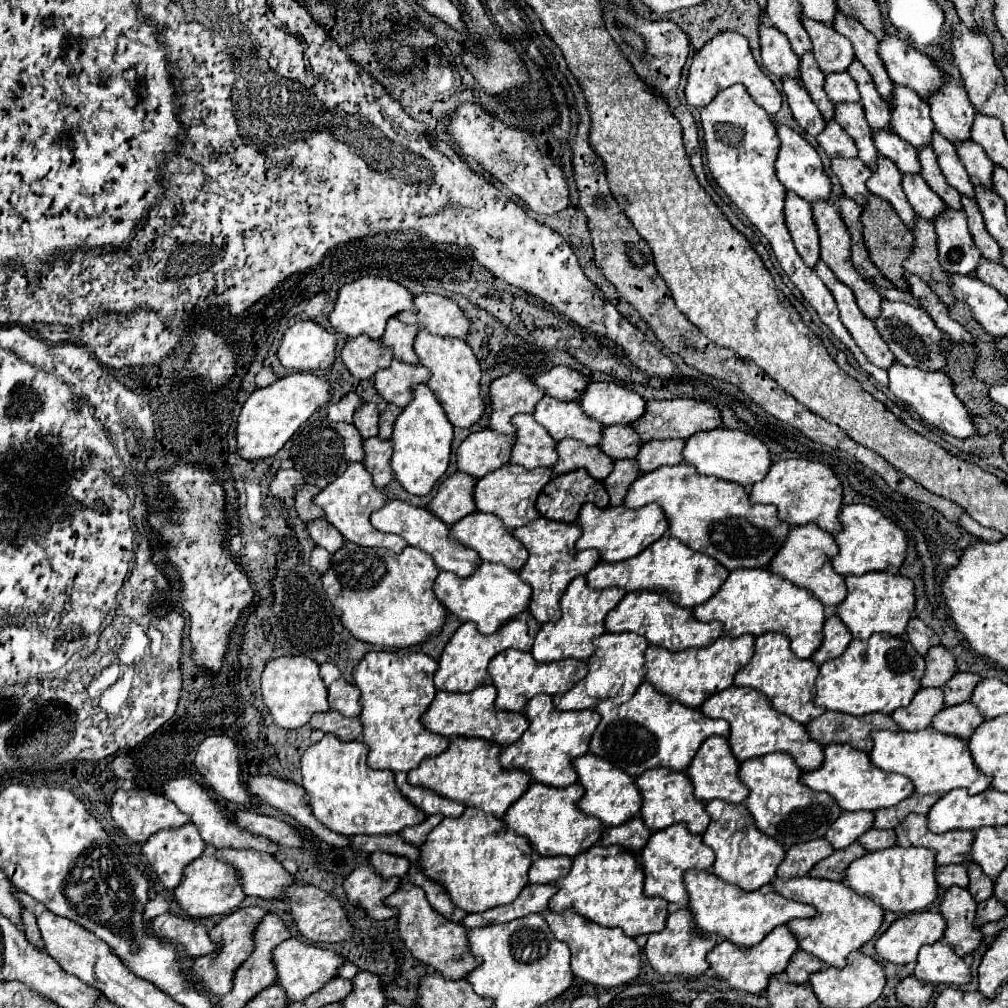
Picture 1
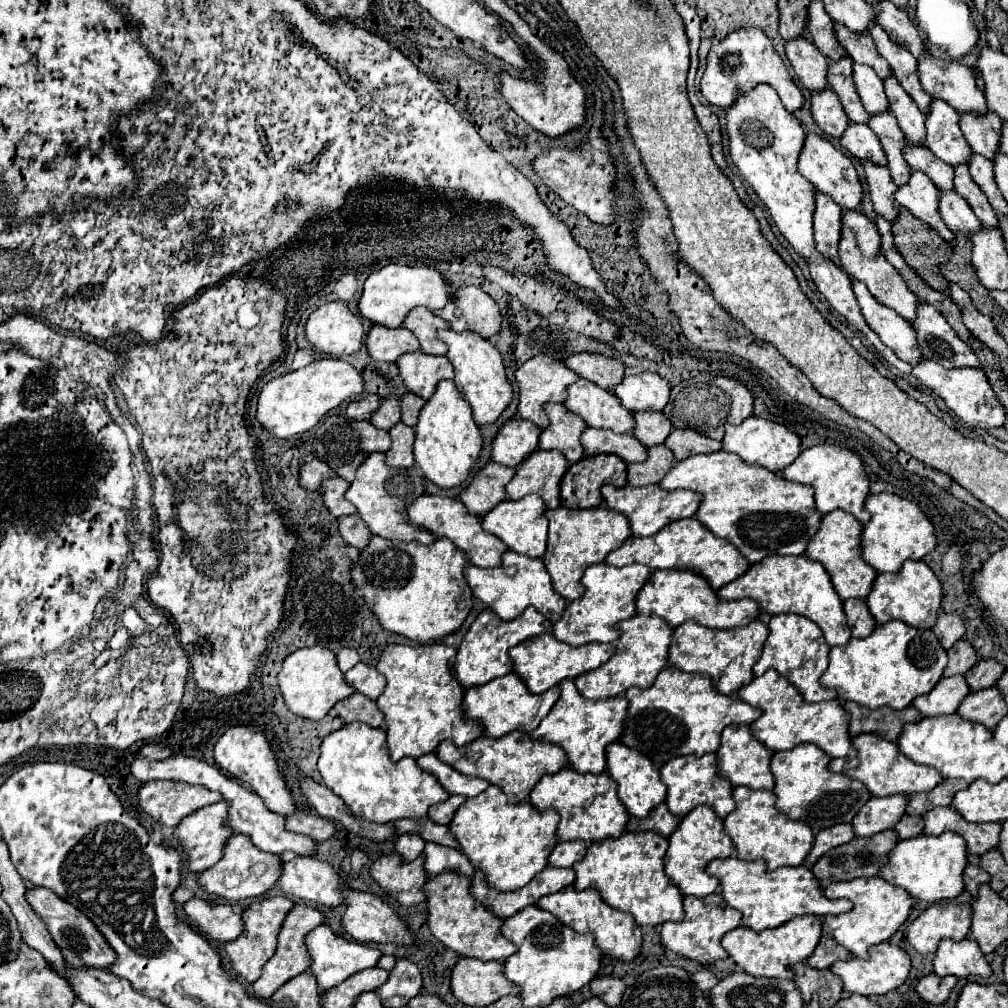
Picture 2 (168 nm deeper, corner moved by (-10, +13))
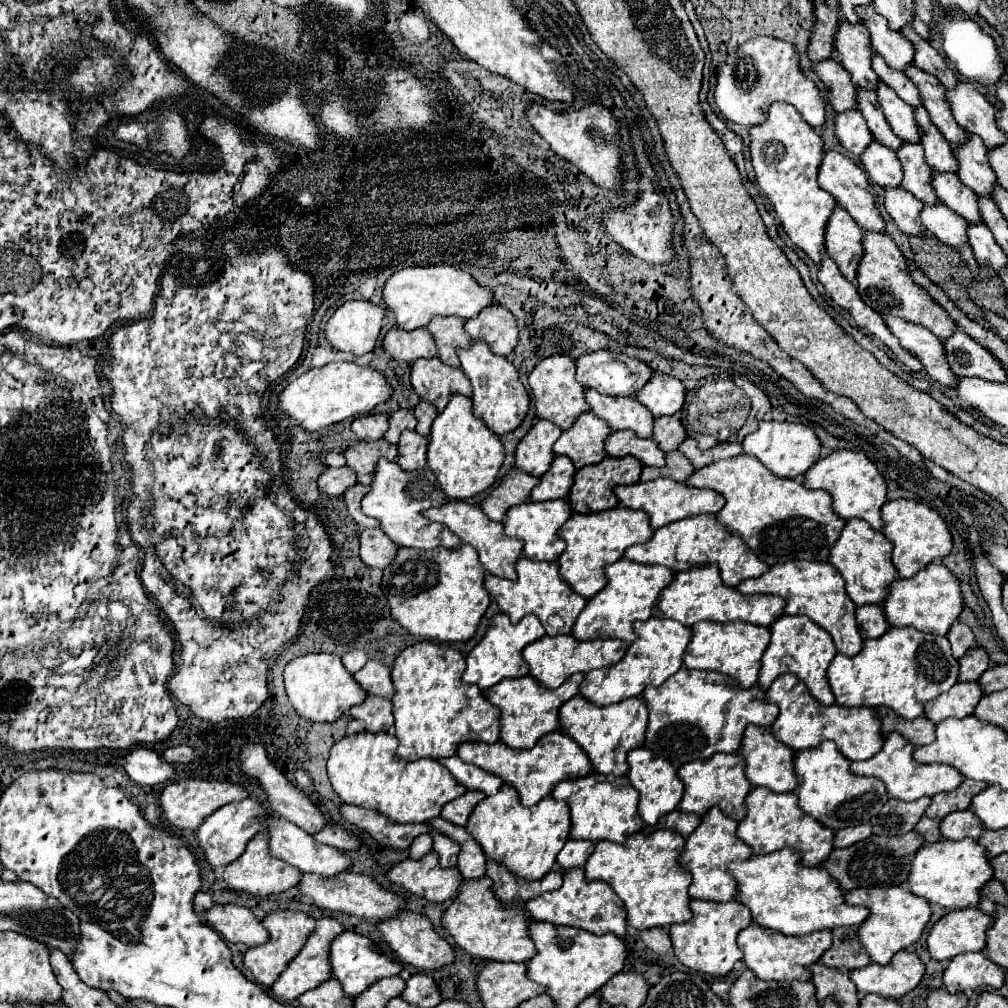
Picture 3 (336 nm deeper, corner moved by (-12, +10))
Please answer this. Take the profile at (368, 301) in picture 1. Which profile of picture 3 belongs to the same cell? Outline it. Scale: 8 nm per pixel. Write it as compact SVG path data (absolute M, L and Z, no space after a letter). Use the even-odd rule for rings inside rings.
M414 266L394 272L382 290L382 298L386 306L396 316L396 326L402 330L410 330L410 326L426 326L432 316L458 316L458 318L474 318L478 312L490 304L494 304L492 294L476 284L476 280L458 268L452 266Z

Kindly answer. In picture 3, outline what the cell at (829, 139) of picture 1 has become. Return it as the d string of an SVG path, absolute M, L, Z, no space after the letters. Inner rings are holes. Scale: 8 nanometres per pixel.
M872 140L872 144L868 144L868 148L864 148L864 152L860 154L860 160L874 184L882 188L900 186L902 166L896 152L892 152L888 146Z

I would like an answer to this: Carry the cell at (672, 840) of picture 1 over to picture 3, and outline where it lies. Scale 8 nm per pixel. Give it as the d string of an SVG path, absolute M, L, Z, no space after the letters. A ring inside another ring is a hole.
M718 806L710 808L708 814L702 816L700 826L686 838L684 852L680 854L680 866L692 874L690 898L702 898L712 902L728 902L736 894L736 880L728 874L728 864L732 860L748 860L752 850L736 836L736 822L722 814Z

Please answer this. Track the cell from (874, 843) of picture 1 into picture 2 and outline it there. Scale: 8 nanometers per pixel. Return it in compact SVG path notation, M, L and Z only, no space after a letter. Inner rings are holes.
M902 817L902 823L898 823L894 827L894 831L898 831L900 839L912 839L924 833L924 819L922 817Z

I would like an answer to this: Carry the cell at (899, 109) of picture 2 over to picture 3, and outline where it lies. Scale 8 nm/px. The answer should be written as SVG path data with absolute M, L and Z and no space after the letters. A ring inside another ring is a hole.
M924 106L914 108L916 124L920 128L920 144L924 146L924 158L926 162L940 172L956 172L956 158L952 156L950 142L944 140L944 136L938 132L936 126L932 126L930 116Z

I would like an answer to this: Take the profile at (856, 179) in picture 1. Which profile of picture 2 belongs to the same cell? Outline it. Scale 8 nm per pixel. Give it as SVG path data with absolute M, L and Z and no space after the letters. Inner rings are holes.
M864 161L864 171L870 187L870 197L874 203L874 209L878 215L882 215L888 221L894 221L900 213L900 205L894 199L894 193L898 191L898 185L894 185L890 171L886 167L878 167L870 161Z

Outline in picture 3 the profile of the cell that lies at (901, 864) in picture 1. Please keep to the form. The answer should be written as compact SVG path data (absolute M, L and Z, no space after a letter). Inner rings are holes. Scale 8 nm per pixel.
M972 838L964 840L938 840L936 844L924 844L912 864L910 874L906 880L906 886L912 894L922 896L930 904L940 904L944 908L956 910L956 908L968 908L970 904L978 904L980 900L980 888L986 884L986 880L992 878L992 868L986 860L984 848L976 844Z

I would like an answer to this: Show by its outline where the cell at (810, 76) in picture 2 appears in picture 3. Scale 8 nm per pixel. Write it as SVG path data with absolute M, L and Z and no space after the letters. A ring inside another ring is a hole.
M828 58L828 60L816 62L812 68L816 76L824 82L828 90L828 104L834 108L834 112L844 112L856 106L856 100L854 100L856 88L850 82L848 72L840 66L840 62Z

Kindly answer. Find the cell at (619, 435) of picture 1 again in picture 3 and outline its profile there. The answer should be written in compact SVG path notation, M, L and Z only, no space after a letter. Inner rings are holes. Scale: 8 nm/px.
M660 416L654 420L652 440L656 440L662 452L676 450L684 438L686 438L686 430L678 416Z

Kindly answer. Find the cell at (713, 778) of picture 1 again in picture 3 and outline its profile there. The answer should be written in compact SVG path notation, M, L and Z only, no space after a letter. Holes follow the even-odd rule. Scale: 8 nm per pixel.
M748 726L744 730L742 744L740 744L738 752L744 758L744 764L746 764L744 766L744 774L746 774L746 778L748 778L750 784L770 788L772 792L792 792L796 788L798 780L796 780L794 768L792 768L794 750L790 750L788 746L784 746L782 742L778 742L768 728Z

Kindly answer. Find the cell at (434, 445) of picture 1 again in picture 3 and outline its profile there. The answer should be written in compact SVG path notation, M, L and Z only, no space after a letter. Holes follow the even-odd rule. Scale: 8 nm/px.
M452 394L444 412L440 412L432 424L428 440L428 468L436 474L440 488L450 498L470 498L486 490L504 462L504 448L500 438L488 430L488 426L472 414L470 398Z

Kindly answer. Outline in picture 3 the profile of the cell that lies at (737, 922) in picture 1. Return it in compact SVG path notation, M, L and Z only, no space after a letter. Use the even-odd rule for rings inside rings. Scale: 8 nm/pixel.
M782 848L766 856L736 860L728 866L730 876L738 884L738 900L750 908L754 924L782 934L808 934L822 928L860 926L868 910L862 906L848 906L836 880L824 868L804 868L798 864L800 856L792 848Z

